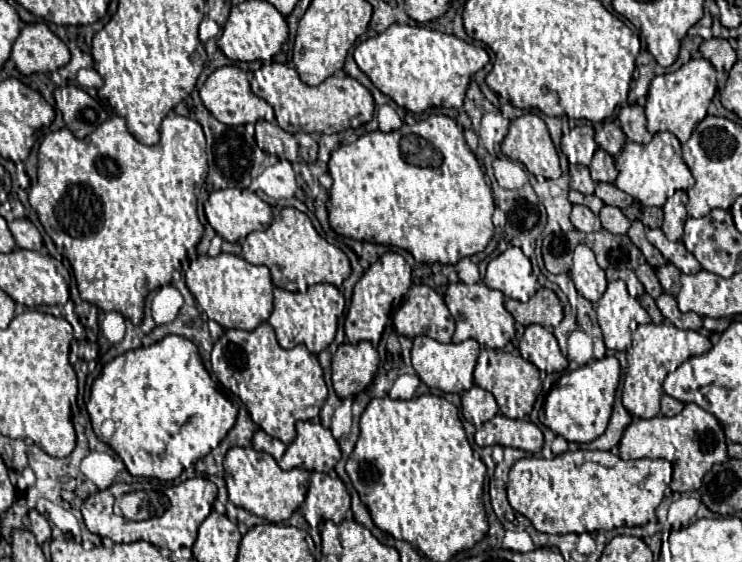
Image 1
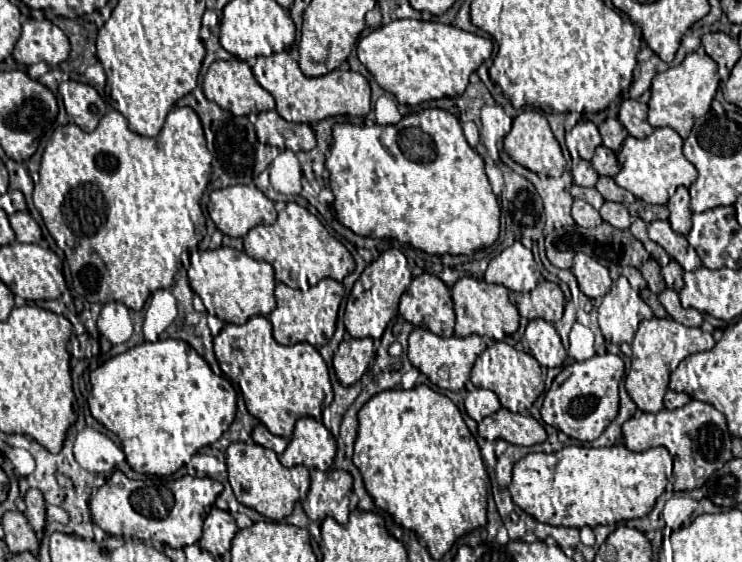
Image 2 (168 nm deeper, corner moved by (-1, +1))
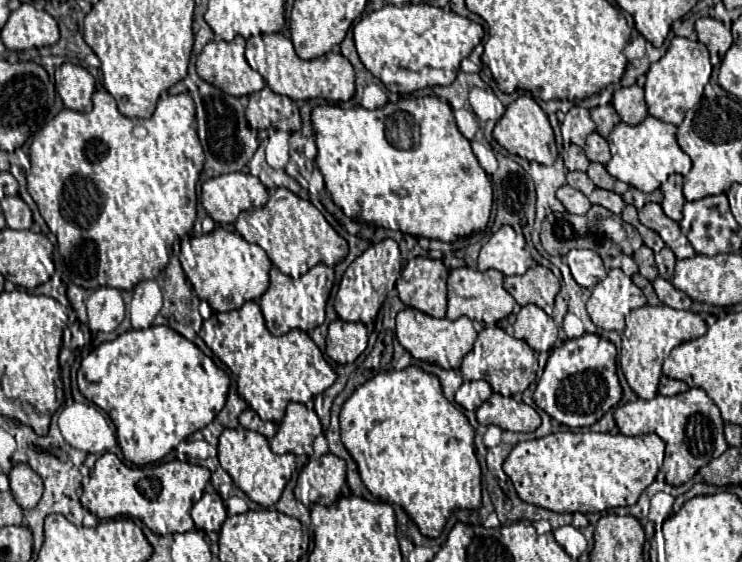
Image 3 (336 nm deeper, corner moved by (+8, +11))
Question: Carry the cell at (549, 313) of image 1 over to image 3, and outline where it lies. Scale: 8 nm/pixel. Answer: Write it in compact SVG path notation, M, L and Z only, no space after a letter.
M532 266L524 276L504 278L504 288L520 304L534 304L538 308L552 306L560 290L558 278L544 266Z

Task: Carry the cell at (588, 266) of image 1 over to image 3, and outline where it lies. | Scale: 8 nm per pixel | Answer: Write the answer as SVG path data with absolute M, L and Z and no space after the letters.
M570 250L566 254L566 262L572 270L574 280L582 286L592 290L600 280L606 278L606 268L602 258L592 250Z

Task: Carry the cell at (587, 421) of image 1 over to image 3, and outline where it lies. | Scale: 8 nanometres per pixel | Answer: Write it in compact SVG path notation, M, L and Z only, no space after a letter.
M584 334L582 338L566 340L560 348L554 348L534 392L536 406L570 428L598 422L620 398L622 388L616 376L616 346L596 334Z

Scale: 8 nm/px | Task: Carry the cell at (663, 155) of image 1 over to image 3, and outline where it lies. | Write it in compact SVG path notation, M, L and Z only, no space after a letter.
M646 116L646 120L636 126L628 126L624 122L616 124L612 134L608 136L608 144L612 160L606 164L606 170L610 172L610 176L642 192L654 192L662 182L666 182L670 174L686 176L692 168L690 156L682 152L676 142L676 126L666 124L654 116Z

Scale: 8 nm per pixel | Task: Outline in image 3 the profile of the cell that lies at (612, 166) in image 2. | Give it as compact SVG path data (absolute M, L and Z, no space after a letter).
M592 132L592 134L588 136L584 150L586 150L586 156L588 156L590 162L600 162L600 164L610 162L608 142L606 142L602 136L598 136L596 132Z

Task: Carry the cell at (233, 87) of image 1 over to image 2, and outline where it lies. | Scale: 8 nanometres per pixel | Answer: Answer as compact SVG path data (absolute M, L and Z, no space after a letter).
M239 58L215 60L203 78L203 92L211 102L215 102L215 104L223 106L225 110L231 110L233 114L239 114L239 116L259 114L259 112L267 112L267 110L275 108L273 96L265 88L261 88L261 84L255 80L249 64Z

